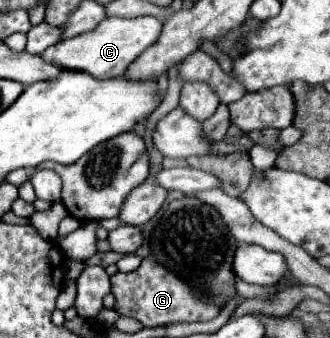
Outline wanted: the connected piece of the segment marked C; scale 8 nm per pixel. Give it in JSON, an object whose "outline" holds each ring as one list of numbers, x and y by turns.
{"outline":[[138,16,138,18,106,18,92,32,78,34,68,42,58,42,42,52,42,58,62,70,84,70,96,78,114,78,122,76,128,66,148,48,152,46,162,32,162,22,154,16]]}

